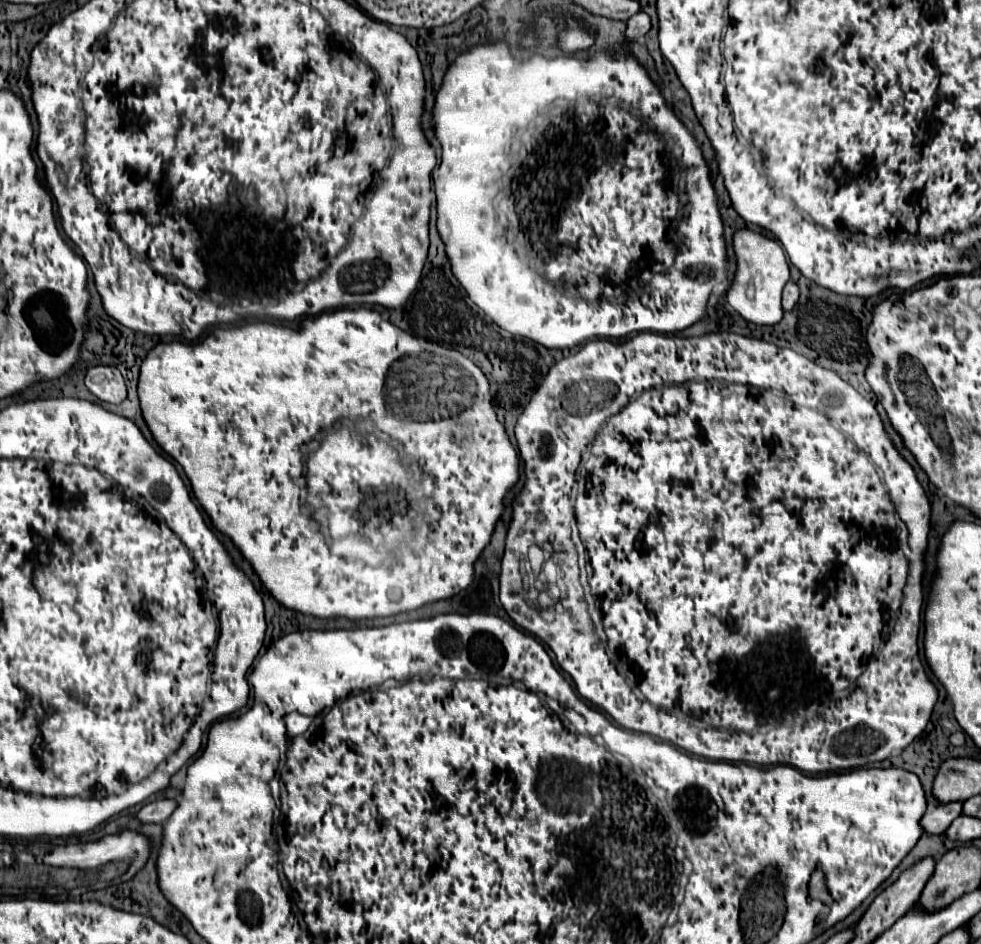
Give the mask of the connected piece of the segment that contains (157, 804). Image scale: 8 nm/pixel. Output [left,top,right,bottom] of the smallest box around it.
[133,800,177,824]

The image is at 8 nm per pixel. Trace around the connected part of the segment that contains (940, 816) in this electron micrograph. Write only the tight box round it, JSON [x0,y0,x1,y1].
[921,802,961,836]

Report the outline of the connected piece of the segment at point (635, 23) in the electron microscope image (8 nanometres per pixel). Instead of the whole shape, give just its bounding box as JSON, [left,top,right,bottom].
[625,12,651,42]

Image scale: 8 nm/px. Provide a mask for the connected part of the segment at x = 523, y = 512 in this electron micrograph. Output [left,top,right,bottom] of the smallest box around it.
[501,332,937,774]

